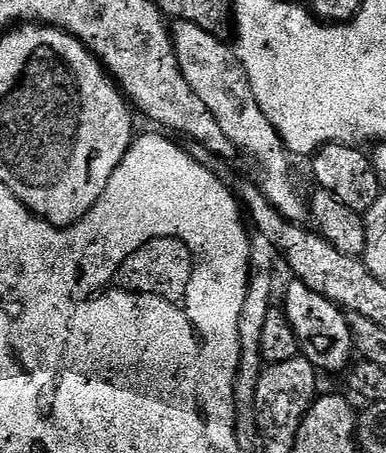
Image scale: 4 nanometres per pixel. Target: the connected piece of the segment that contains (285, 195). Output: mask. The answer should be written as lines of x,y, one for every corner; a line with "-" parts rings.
176,21
172,25
171,35
183,78
187,78
191,90
199,94
207,110
215,114
219,126
223,126
223,134
227,134
227,138
231,138
242,153
246,152
257,163
261,171
259,183
265,197
272,205
275,202
307,202
293,181
293,168
289,165
291,153
275,126
271,126
267,114
263,114
257,101
257,91
251,86
236,51
230,45
228,48
220,35
208,32
194,22

